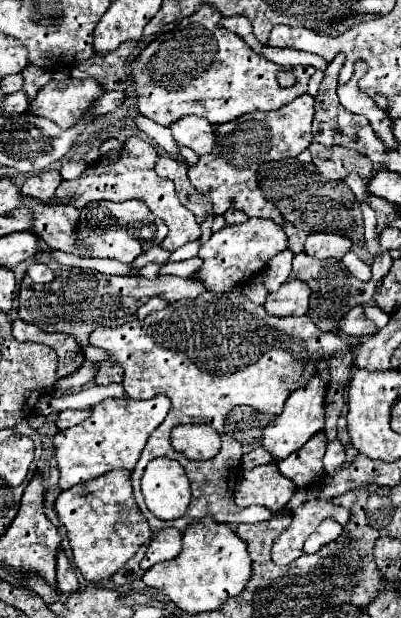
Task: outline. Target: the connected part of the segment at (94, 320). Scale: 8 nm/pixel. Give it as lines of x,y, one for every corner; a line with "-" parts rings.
67,268
55,276
49,284
35,284
29,276
23,278
19,290
19,318
39,326
43,332
63,332
75,336
77,344
85,348
89,336
99,326
119,326
133,320
137,308
145,304
151,296
159,296
167,302
181,298
197,298
207,288
195,278
161,276
157,280
147,280
143,276
105,276
95,270

